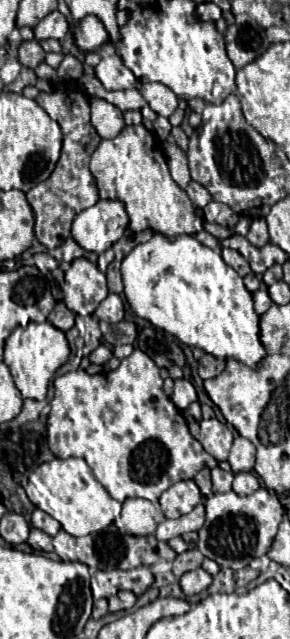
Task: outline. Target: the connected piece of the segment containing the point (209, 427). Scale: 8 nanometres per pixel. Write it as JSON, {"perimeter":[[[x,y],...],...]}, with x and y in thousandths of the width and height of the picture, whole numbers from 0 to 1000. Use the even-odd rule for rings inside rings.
{"perimeter":[[[745,654],[690,657],[683,664],[690,664],[690,692],[703,704],[752,723],[786,720],[786,707],[800,701],[800,676],[786,673],[786,667]]]}

